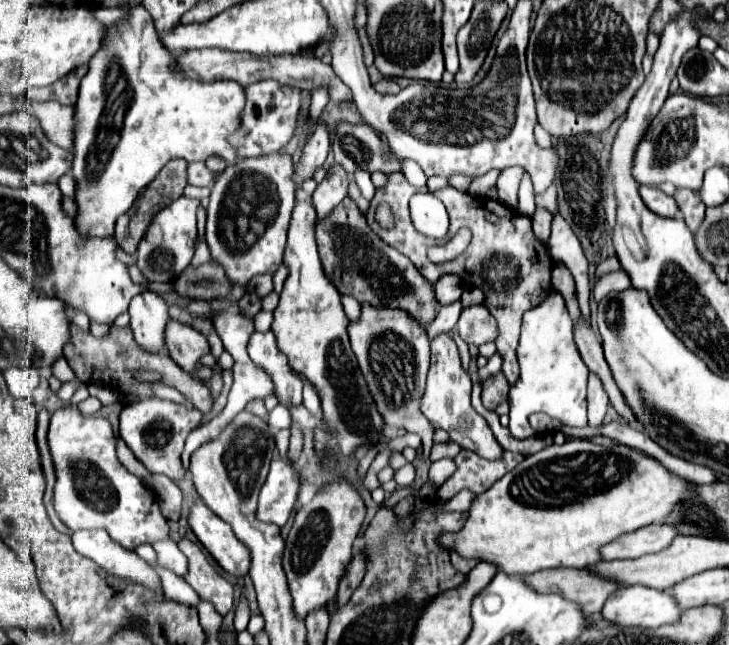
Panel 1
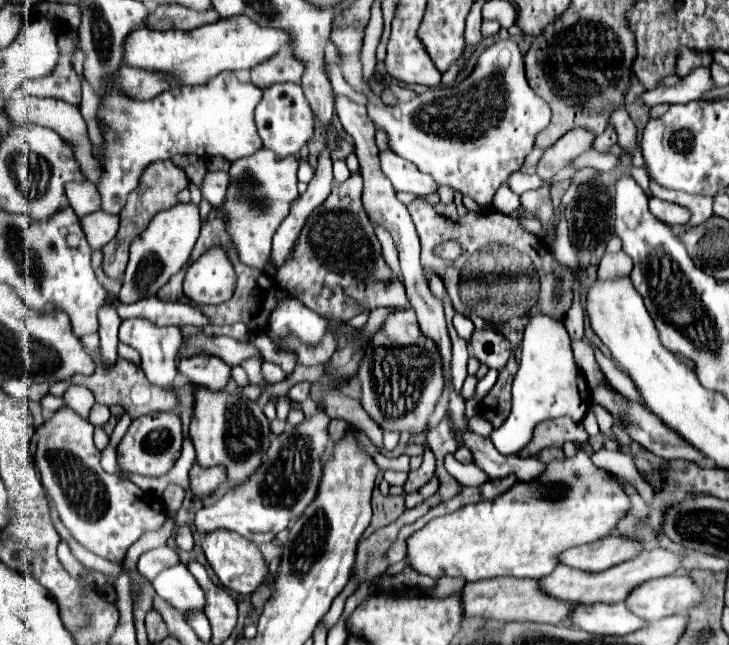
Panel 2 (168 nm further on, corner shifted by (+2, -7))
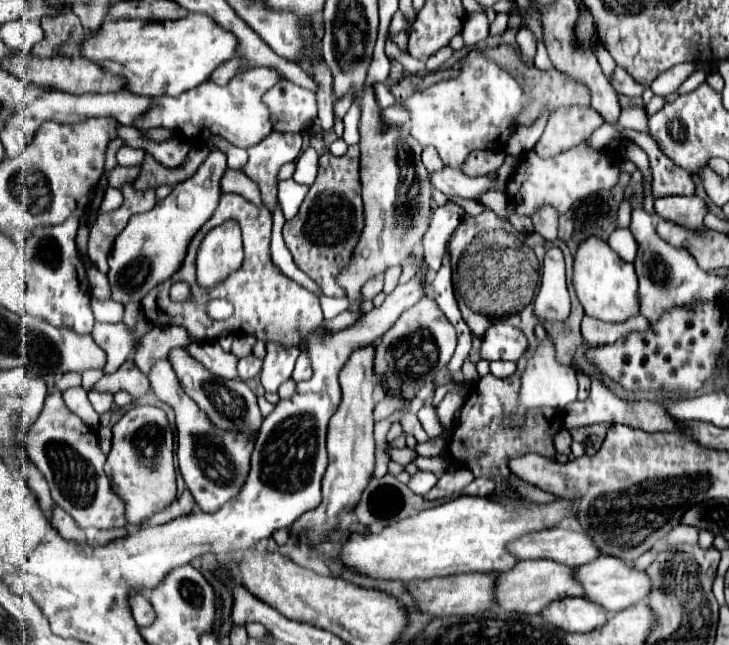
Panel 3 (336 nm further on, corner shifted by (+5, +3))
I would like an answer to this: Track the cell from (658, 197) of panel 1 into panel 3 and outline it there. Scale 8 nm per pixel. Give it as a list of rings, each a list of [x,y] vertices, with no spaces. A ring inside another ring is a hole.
[[[664,196],[654,202],[656,212],[672,222],[678,222],[688,228],[700,228],[702,218],[708,212],[706,204],[698,196]]]

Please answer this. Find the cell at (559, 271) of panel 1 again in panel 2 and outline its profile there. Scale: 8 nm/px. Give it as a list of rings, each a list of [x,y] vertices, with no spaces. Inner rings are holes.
[[[583,340],[573,342],[573,354],[575,354],[575,362],[579,366],[579,370],[583,372],[585,380],[589,386],[607,386],[605,374],[601,372],[597,360],[595,360],[595,352],[591,350],[591,346]]]

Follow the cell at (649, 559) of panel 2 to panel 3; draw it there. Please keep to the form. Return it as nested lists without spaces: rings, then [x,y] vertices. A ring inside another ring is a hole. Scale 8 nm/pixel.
[[[522,560],[510,572],[502,572],[498,584],[500,586],[496,586],[496,596],[500,606],[504,610],[516,610],[524,614],[538,614],[544,610],[544,606],[550,606],[550,602],[556,602],[560,598],[586,596],[580,580],[576,578],[576,568],[568,568],[550,560]]]

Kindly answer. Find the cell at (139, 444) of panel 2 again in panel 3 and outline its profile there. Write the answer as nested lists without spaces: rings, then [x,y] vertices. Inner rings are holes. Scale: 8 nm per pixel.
[[[134,406],[114,424],[112,434],[112,450],[104,464],[104,472],[110,478],[114,492],[126,500],[128,524],[138,526],[152,512],[166,508],[176,498],[174,432],[164,410]]]

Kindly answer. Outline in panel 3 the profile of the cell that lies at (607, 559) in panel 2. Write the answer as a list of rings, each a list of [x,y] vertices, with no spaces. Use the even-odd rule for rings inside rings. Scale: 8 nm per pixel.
[[[552,528],[538,534],[528,534],[508,548],[520,560],[548,558],[572,568],[588,564],[602,554],[584,530],[572,528]]]

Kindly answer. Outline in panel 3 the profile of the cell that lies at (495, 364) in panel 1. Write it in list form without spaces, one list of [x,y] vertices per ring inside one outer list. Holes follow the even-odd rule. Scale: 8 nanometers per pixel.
[[[490,362],[490,372],[494,374],[494,376],[510,376],[512,372],[516,370],[516,364],[514,362]]]

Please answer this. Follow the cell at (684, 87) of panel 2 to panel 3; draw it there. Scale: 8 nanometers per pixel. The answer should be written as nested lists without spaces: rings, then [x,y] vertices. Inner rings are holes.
[[[616,68],[612,86],[614,86],[614,90],[616,90],[618,94],[624,94],[624,96],[630,96],[630,98],[642,96],[644,90],[646,90],[646,86],[644,86],[644,84],[638,84],[624,68]]]

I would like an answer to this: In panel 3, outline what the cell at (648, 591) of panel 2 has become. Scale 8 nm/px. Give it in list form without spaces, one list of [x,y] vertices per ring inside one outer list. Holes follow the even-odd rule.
[[[600,556],[586,566],[578,566],[576,576],[586,590],[586,598],[600,606],[606,606],[612,614],[624,610],[626,606],[634,606],[636,602],[648,602],[648,594],[652,590],[652,578],[648,576],[648,572],[636,570],[628,562],[612,556]]]

